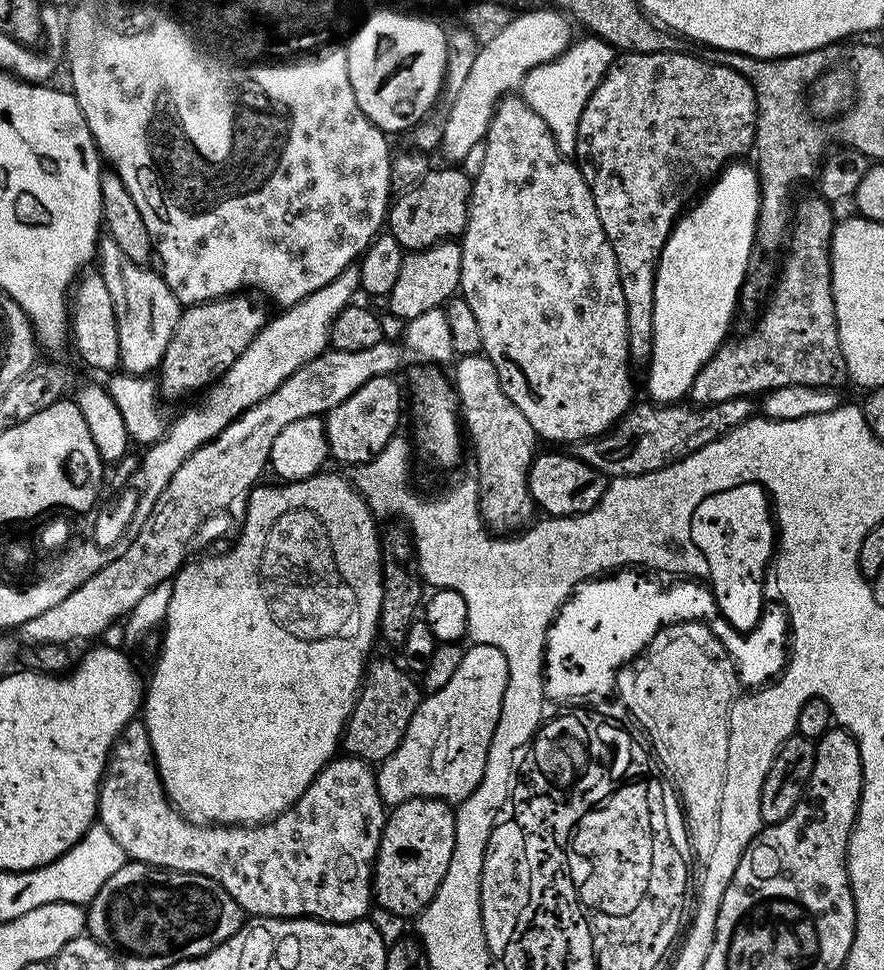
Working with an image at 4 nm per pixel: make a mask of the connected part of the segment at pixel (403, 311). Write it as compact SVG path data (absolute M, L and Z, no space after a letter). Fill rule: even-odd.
M456 242L435 244L421 252L408 252L402 262L402 274L394 282L394 290L386 297L387 311L402 322L426 314L426 310L444 308L448 301L457 295L462 274L462 250Z

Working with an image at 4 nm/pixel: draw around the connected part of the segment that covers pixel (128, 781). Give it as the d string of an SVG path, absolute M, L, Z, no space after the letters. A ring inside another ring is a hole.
M137 718L131 720L125 728L120 731L120 737L114 742L112 747L112 753L108 755L108 764L104 767L104 778L100 782L100 802L98 805L98 822L102 826L106 826L106 830L110 830L111 836L118 841L118 846L122 846L122 850L127 854L129 861L138 864L152 864L156 868L169 868L172 872L189 872L190 874L202 874L206 878L210 878L214 882L218 882L226 890L226 894L230 894L230 898L234 898L234 902L238 902L238 906L244 909L245 913L251 914L252 916L283 916L285 918L311 918L313 920L327 920L329 924L349 924L355 920L363 920L369 915L368 911L373 911L374 908L374 897L372 895L372 881L374 879L374 861L376 859L376 851L380 845L380 835L384 829L384 821L386 819L386 805L381 800L380 795L375 790L368 790L368 792L352 792L352 764L353 761L348 758L334 758L326 765L321 772L316 775L316 781L310 782L310 786L304 793L296 799L296 803L292 807L287 808L281 816L276 817L271 822L265 822L259 826L201 826L199 824L191 823L185 820L181 812L177 812L171 804L168 803L168 798L164 794L164 784L160 780L160 771L156 769L156 761L152 754L152 747L150 746L150 738L148 737L148 731L144 725L143 719Z

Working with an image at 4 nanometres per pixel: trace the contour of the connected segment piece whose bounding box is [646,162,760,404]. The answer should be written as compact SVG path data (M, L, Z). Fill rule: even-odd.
M748 162L729 164L707 185L703 195L676 221L660 255L654 286L654 350L646 369L648 392L652 395L649 397L657 404L683 401L691 393L694 378L704 363L729 335L728 323L732 320L732 311L738 308L740 287L745 273L750 270L748 259L758 240L756 220L760 217L760 177L751 163L744 163Z

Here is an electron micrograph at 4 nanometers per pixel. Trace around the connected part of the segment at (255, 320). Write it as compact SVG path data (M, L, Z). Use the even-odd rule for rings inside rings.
M248 294L222 296L204 304L190 304L181 311L178 326L170 334L170 346L158 369L158 392L165 401L180 400L191 392L207 389L238 362L242 350L254 342L266 323L266 315L258 305L252 304Z

